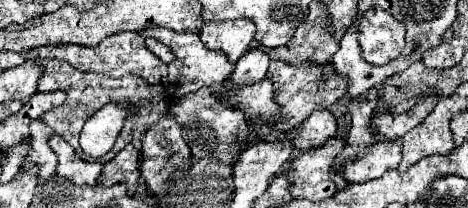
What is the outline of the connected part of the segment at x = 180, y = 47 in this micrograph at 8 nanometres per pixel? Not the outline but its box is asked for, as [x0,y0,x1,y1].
[139,27,233,99]

